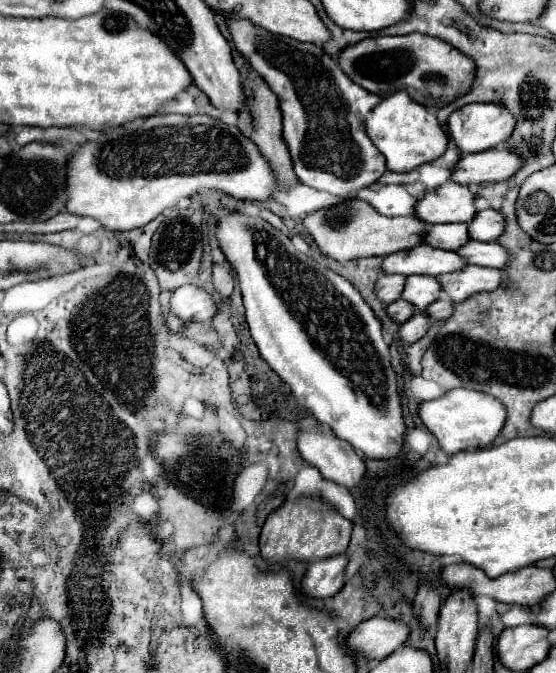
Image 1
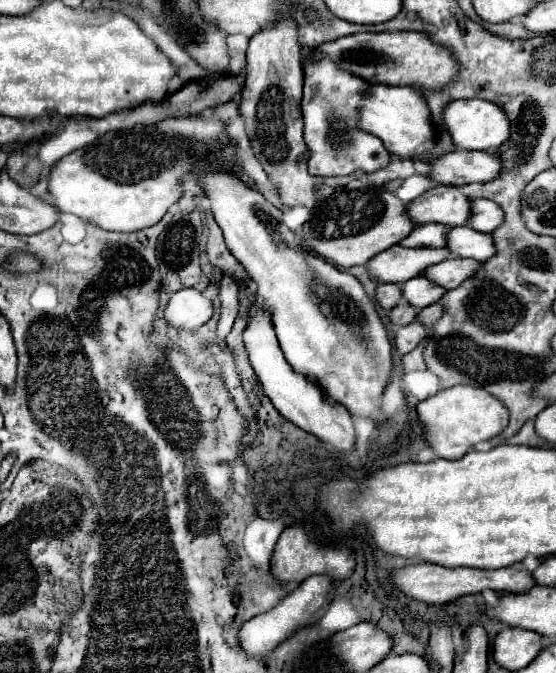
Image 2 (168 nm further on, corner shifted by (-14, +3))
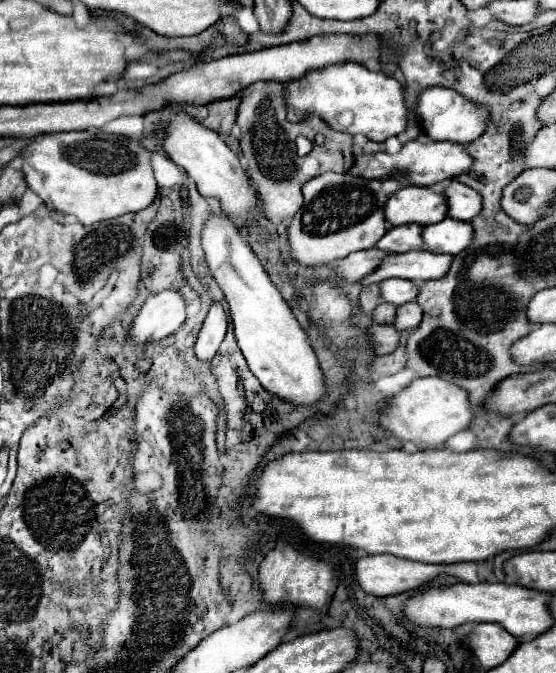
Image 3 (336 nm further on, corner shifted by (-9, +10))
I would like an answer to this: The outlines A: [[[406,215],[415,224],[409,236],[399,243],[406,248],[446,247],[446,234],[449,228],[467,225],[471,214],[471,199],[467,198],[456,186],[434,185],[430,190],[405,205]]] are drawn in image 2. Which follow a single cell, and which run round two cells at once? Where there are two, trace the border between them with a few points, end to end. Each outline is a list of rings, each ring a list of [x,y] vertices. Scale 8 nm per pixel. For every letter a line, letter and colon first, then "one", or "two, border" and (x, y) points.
A: two, border (415, 225), (432, 222), (442, 223), (449, 227)

